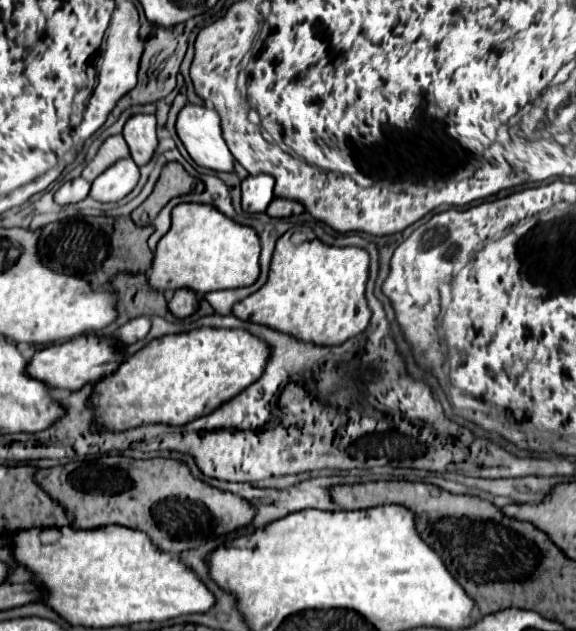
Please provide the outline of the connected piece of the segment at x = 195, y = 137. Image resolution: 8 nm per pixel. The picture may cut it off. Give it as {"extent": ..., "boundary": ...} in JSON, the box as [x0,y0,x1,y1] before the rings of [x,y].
{"extent":[176,104,236,172],"boundary":[[[186,104],[176,120],[176,132],[182,140],[182,144],[186,146],[188,154],[192,156],[192,160],[202,166],[202,168],[210,168],[216,172],[234,172],[234,162],[236,158],[232,156],[224,136],[222,136],[222,122],[216,110],[206,108],[206,106],[196,106],[196,104]]]}

